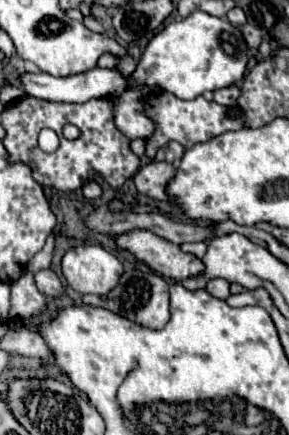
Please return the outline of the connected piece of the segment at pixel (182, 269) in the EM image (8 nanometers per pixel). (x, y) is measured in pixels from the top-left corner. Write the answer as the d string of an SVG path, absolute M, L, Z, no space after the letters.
M128 230L116 236L116 246L128 250L134 258L148 264L154 272L164 278L174 278L176 282L196 276L204 270L204 264L180 250L180 246L156 236L150 230Z

